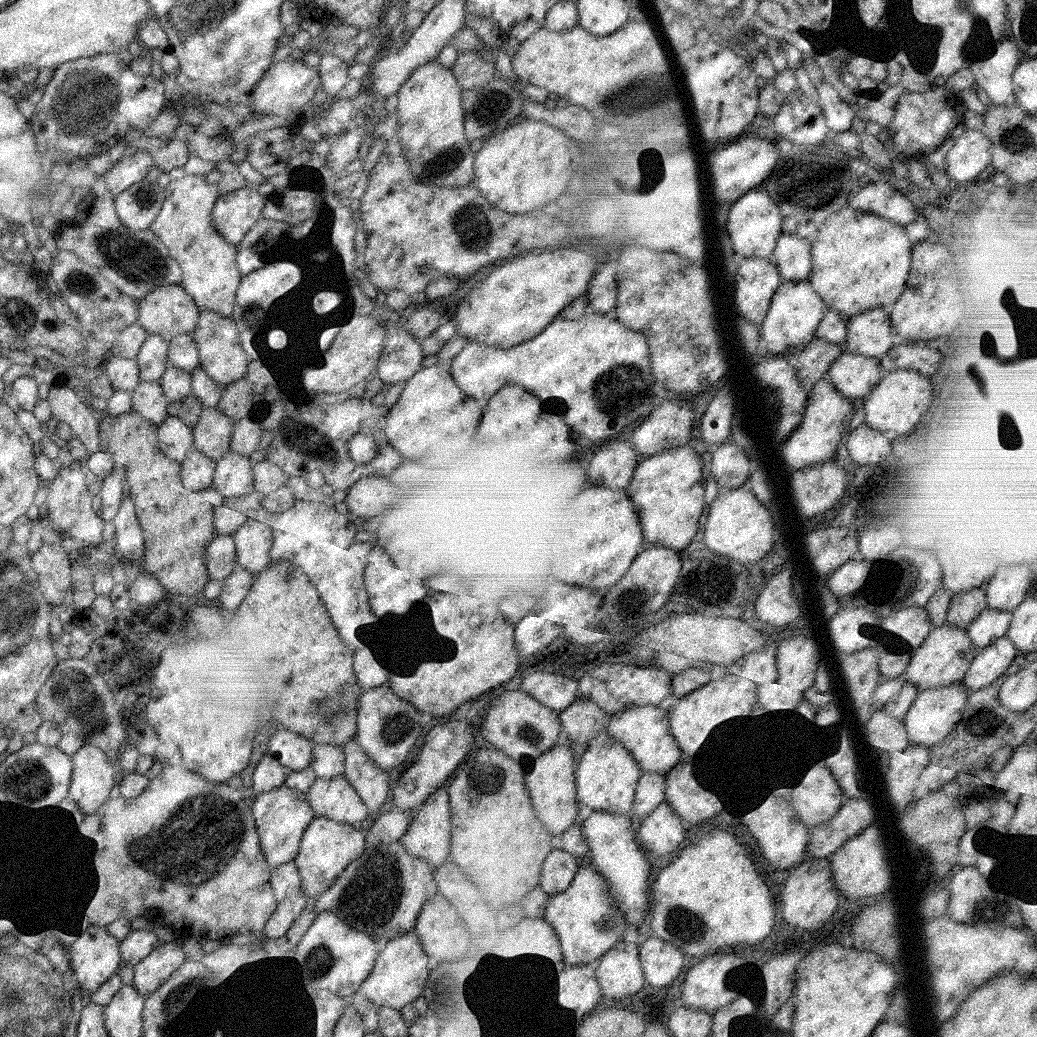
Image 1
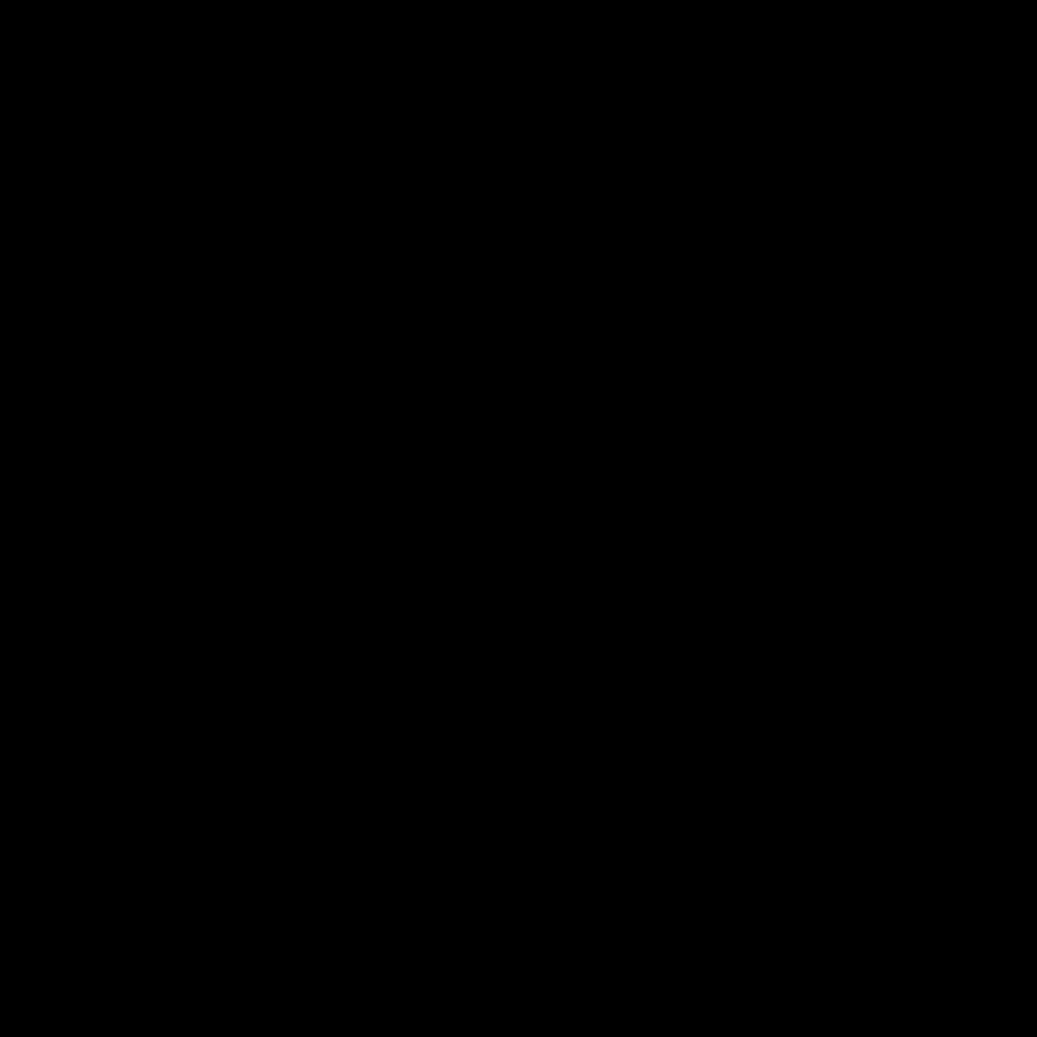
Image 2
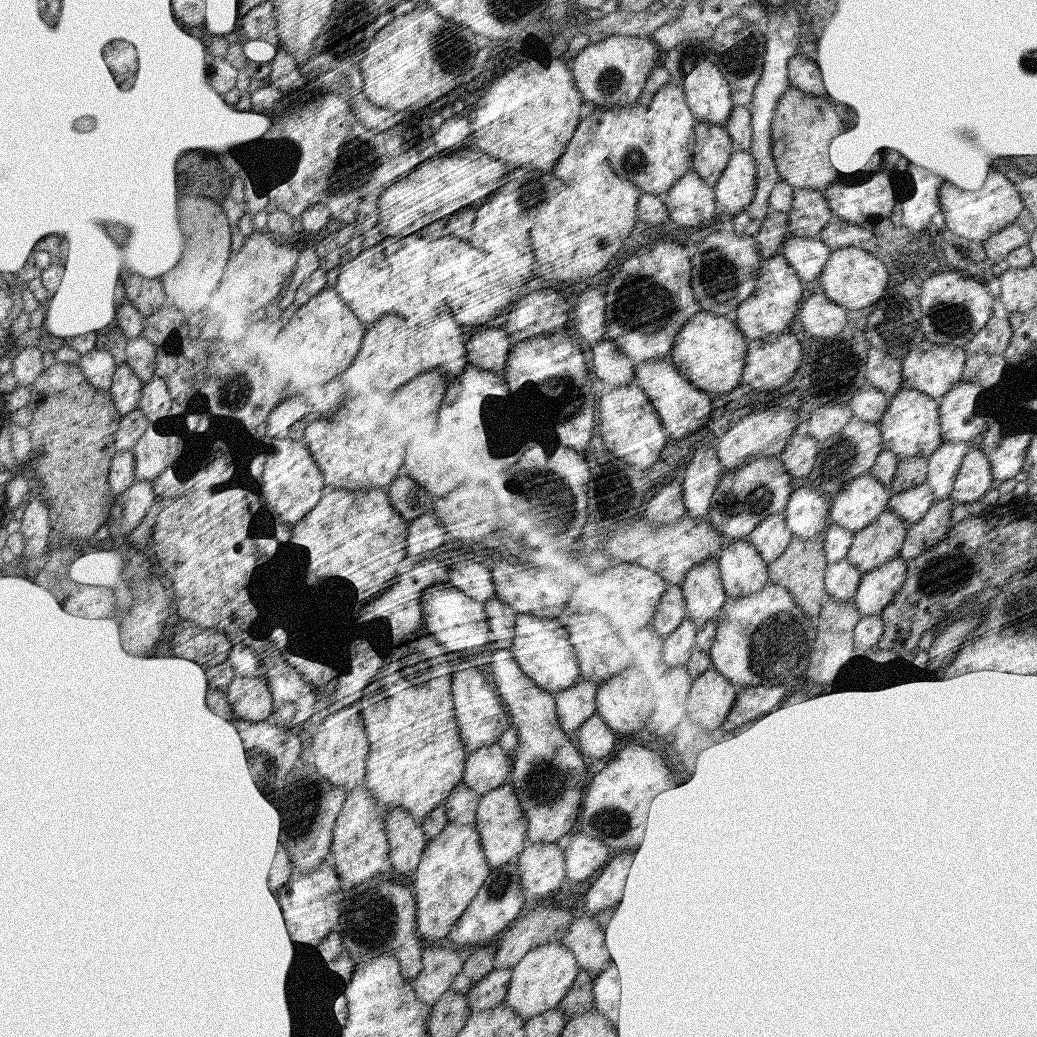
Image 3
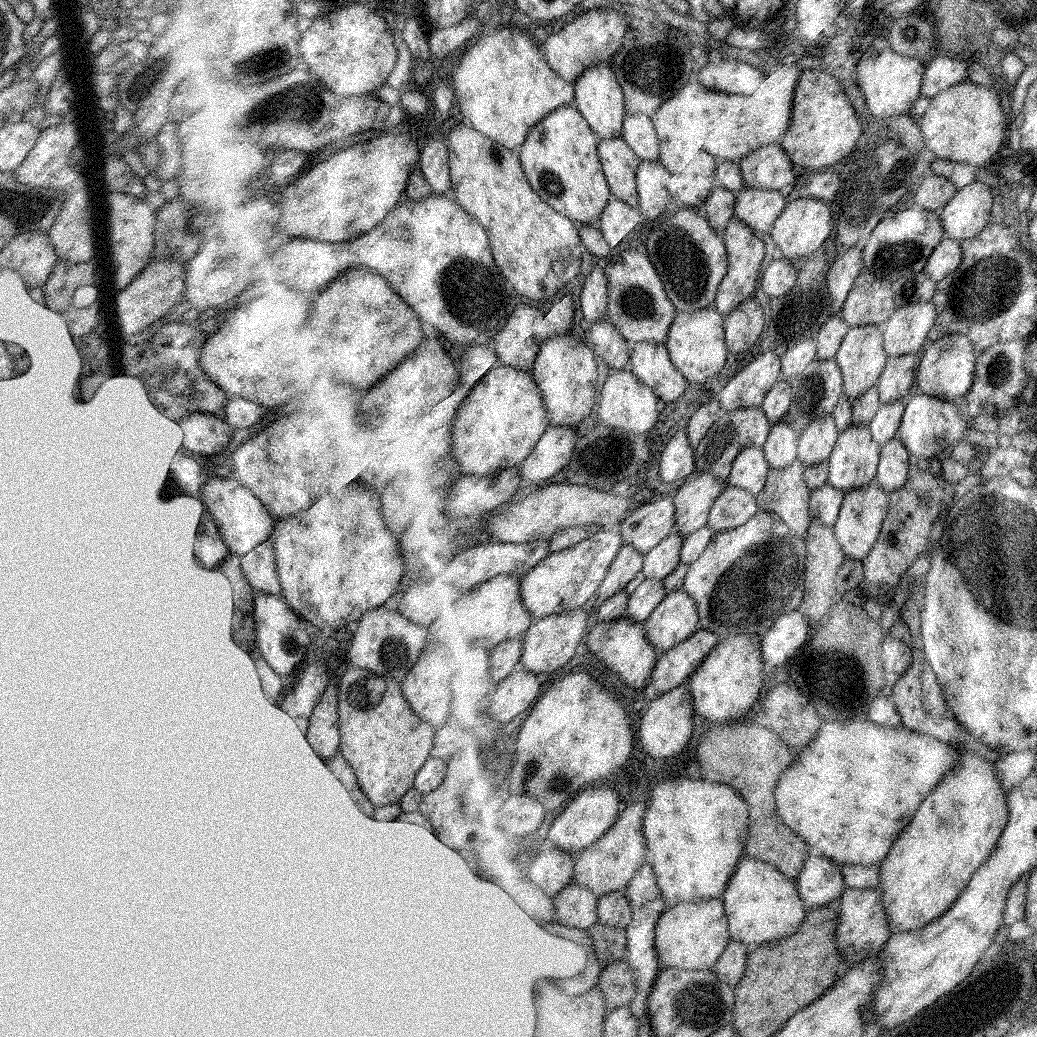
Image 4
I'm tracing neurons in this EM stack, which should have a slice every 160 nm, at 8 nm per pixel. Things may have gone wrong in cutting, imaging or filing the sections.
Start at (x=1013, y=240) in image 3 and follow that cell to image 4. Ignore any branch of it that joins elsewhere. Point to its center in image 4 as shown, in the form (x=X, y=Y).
(x=934, y=193)

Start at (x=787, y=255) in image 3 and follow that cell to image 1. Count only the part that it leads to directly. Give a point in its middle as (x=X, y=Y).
(x=855, y=375)

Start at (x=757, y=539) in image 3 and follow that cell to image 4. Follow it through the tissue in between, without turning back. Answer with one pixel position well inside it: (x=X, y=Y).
(x=748, y=469)

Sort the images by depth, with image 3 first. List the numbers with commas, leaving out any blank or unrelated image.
3, 1, 4

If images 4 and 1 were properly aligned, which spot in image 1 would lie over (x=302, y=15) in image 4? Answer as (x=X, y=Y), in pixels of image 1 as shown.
(x=470, y=131)

